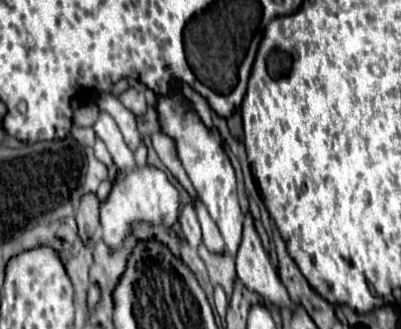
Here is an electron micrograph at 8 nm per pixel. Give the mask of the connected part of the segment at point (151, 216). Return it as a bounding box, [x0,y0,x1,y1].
[101,166,179,264]

